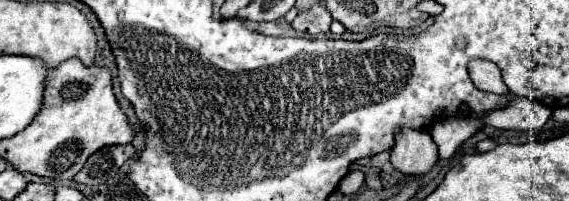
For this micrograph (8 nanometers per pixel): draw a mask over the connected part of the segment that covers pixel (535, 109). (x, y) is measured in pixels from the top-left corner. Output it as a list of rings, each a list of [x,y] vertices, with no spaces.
[[[511,99],[505,109],[487,113],[483,123],[509,131],[533,131],[543,129],[551,115],[553,109],[543,107],[543,103],[531,103],[531,99]]]

